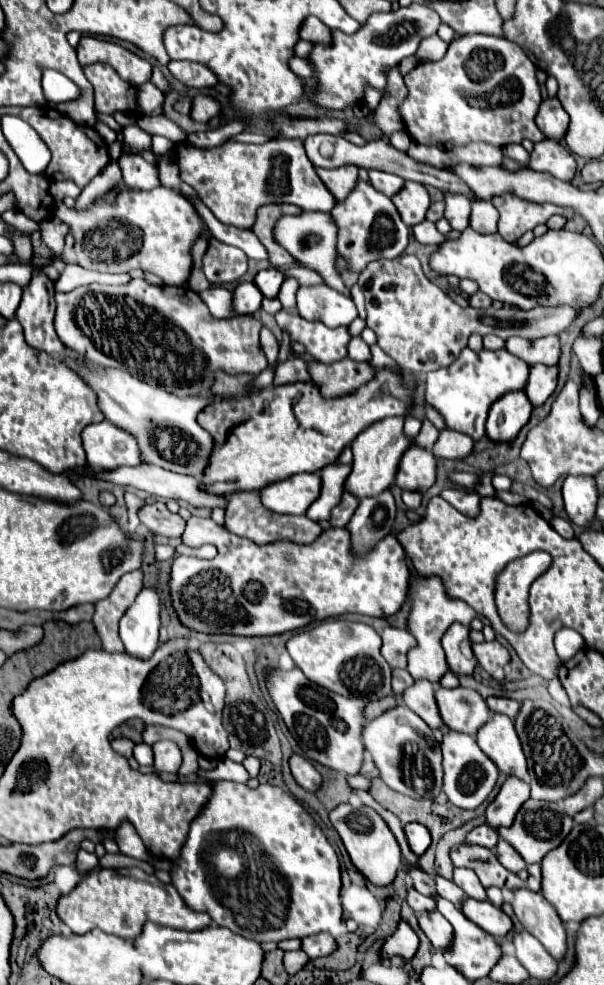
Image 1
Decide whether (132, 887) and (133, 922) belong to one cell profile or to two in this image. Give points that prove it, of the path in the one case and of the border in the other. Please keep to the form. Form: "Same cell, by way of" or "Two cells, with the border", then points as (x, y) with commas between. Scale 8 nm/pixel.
Same cell, by way of (135, 905)

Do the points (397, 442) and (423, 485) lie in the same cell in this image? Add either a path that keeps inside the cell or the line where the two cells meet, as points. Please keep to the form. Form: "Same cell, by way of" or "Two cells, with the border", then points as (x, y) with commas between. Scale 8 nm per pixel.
Two cells, with the border (394, 484), (405, 451), (408, 451), (414, 444), (431, 450)

